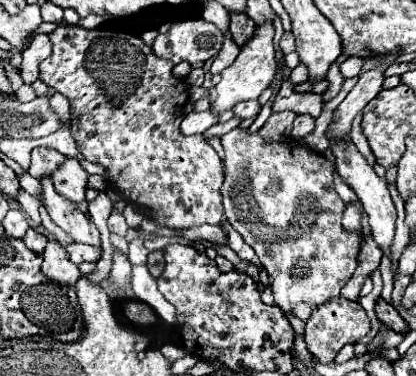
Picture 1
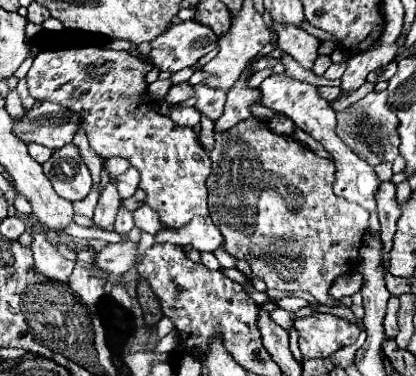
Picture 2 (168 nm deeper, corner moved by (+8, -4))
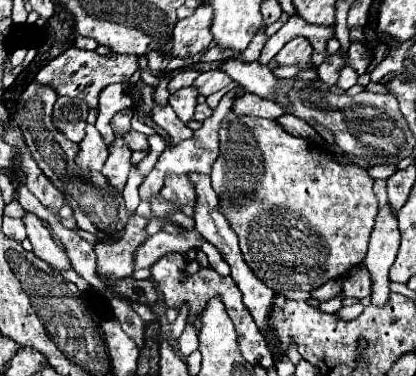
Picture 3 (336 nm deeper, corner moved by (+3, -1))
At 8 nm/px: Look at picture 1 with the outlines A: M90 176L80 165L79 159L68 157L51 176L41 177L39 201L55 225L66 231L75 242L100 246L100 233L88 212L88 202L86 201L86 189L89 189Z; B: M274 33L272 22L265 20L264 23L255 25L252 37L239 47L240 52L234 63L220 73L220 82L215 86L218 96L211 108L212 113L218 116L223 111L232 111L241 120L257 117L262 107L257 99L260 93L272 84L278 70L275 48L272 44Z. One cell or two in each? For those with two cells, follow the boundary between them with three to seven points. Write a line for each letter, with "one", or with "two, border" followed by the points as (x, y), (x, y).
A: two, border (51, 176), (52, 184), (60, 194), (75, 201), (85, 200)
B: two, border (256, 100), (240, 100), (231, 110)

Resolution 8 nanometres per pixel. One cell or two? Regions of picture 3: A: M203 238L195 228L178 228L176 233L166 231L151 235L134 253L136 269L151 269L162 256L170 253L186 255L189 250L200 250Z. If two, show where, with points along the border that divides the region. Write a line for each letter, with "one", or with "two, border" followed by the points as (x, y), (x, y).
A: one

